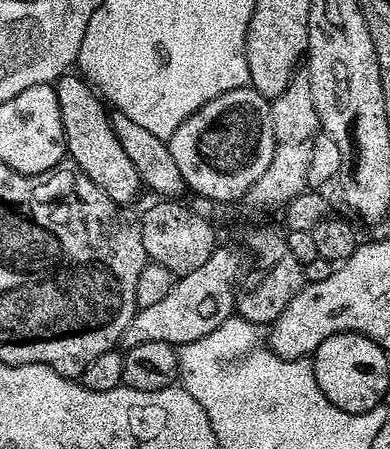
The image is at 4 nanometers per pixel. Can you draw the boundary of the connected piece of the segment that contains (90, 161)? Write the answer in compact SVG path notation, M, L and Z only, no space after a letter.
M66 72L57 79L57 99L59 112L63 120L65 133L65 149L74 166L79 167L111 200L122 204L133 204L143 194L141 177L135 172L135 164L131 164L127 152L123 152L118 137L109 123L110 111L106 103L95 93L94 87L85 81L77 72Z

